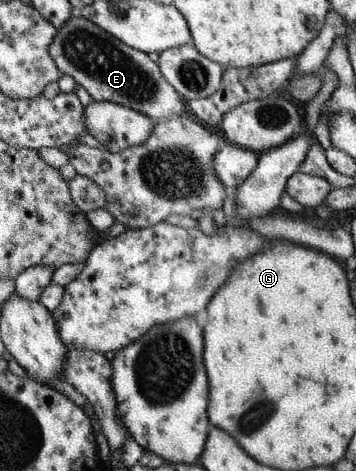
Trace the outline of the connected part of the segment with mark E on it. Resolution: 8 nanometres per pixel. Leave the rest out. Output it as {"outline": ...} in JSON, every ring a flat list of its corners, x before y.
{"outline":[[70,17,63,26,57,28,52,42,49,44,48,52,62,75,70,75,75,80,77,87,81,85,94,102,113,102,134,109,148,117,153,123,181,116,182,112,186,114,185,101,176,92,176,89,165,81,158,65,151,61,146,53,121,43,117,38,83,17]]}

